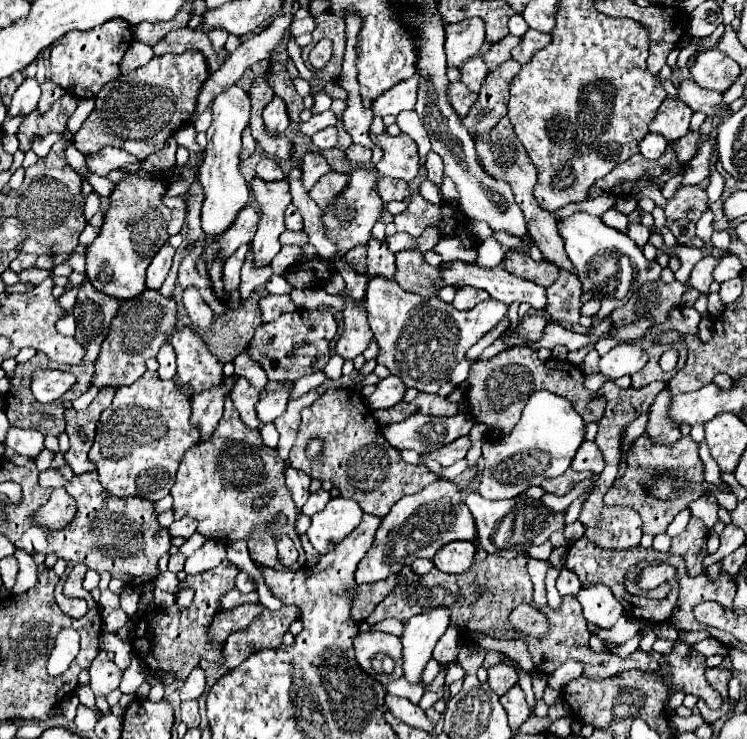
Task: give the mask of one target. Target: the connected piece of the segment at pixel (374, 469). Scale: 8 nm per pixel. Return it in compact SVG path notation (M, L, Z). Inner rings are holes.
M355 389L327 391L311 407L305 407L301 411L301 417L303 419L299 425L299 433L289 453L291 465L307 473L311 479L329 479L333 485L339 487L343 497L357 501L363 513L385 517L387 509L393 507L403 495L413 495L429 483L445 479L439 473L431 473L423 465L405 463L401 459L401 453L385 441L377 421L371 415L371 409L365 405L365 399ZM311 439L321 439L323 451L319 457L307 459L305 449Z

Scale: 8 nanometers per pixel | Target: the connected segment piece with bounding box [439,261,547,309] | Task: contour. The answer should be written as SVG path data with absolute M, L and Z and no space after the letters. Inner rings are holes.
M451 261L445 265L441 271L441 283L439 287L475 287L475 289L485 289L493 299L501 303L529 303L529 305L539 305L533 309L545 309L547 305L546 289L537 285L533 281L517 277L507 271L503 271L499 265L497 267L481 267L477 263L463 263L463 261Z

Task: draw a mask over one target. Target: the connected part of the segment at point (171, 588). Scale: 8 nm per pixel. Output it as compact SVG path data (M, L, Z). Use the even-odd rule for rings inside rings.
M166 570L159 574L159 577L155 578L155 587L159 587L161 591L169 593L175 593L177 591L177 576L176 574Z

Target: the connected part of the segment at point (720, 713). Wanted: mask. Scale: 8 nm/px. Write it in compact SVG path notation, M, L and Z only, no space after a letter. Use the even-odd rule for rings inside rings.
M699 699L699 701L697 701L697 709L699 709L699 713L701 713L701 717L703 717L703 721L705 721L705 723L715 723L717 719L727 717L727 715L731 713L731 711L729 711L731 707L727 705L727 701L725 701L725 707L721 707L721 709L715 709L715 711L713 711L713 709L709 709L709 707L707 707L707 703L705 703L703 699Z

